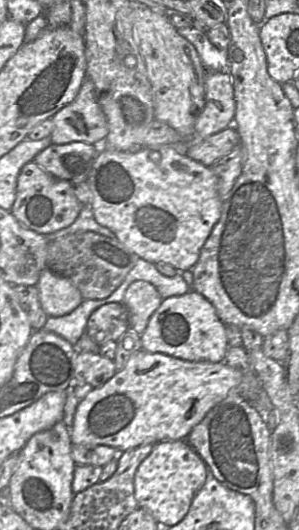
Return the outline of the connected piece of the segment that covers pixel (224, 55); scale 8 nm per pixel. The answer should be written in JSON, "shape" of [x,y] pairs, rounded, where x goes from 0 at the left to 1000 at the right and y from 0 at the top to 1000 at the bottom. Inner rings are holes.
{"shape":[[[642,49],[639,57],[635,51],[599,53],[592,60],[652,89],[692,134],[763,134],[763,96],[719,89],[689,68],[689,60]]]}

